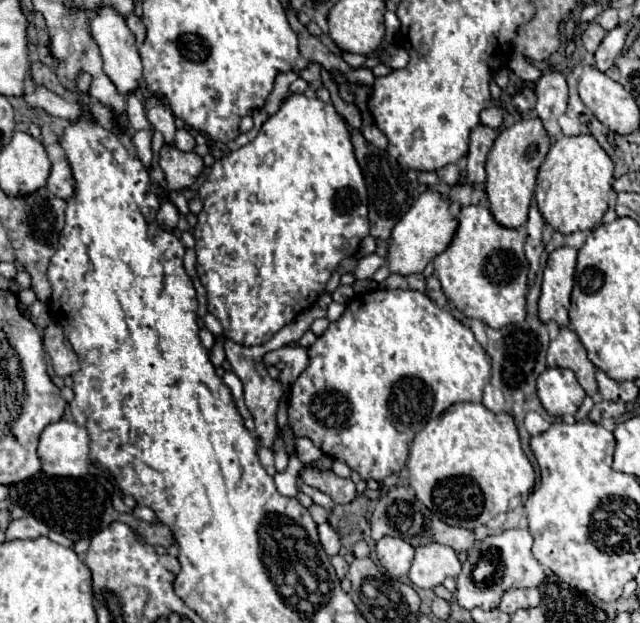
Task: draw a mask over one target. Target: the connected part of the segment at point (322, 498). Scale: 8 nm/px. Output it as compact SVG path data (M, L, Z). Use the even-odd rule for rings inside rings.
M299 474L297 476L297 484L299 489L304 490L304 493L310 496L315 504L323 506L328 512L335 507L333 500L328 495L310 486L306 486Z

